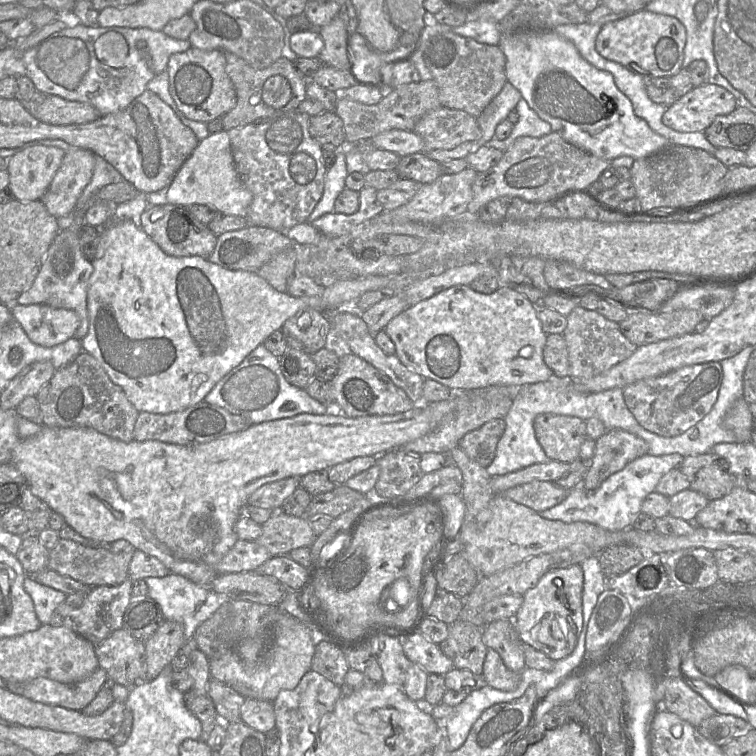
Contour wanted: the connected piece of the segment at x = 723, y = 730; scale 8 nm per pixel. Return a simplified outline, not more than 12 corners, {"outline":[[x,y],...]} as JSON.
{"outline":[[716,713],[698,732],[723,747],[753,727],[739,717]]}

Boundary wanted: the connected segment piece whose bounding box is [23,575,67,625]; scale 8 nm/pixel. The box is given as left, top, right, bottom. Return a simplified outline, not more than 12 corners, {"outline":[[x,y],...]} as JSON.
{"outline":[[25,577],[31,597],[42,625],[48,625],[65,593]]}

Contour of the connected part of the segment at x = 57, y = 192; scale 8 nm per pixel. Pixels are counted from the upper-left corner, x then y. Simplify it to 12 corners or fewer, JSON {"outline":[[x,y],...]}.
{"outline":[[77,147],[41,198],[58,219],[73,213],[95,157]]}

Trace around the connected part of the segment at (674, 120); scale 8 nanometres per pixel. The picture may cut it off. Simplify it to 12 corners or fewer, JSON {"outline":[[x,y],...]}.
{"outline":[[707,82],[667,107],[662,122],[704,132],[737,106],[728,90]]}

